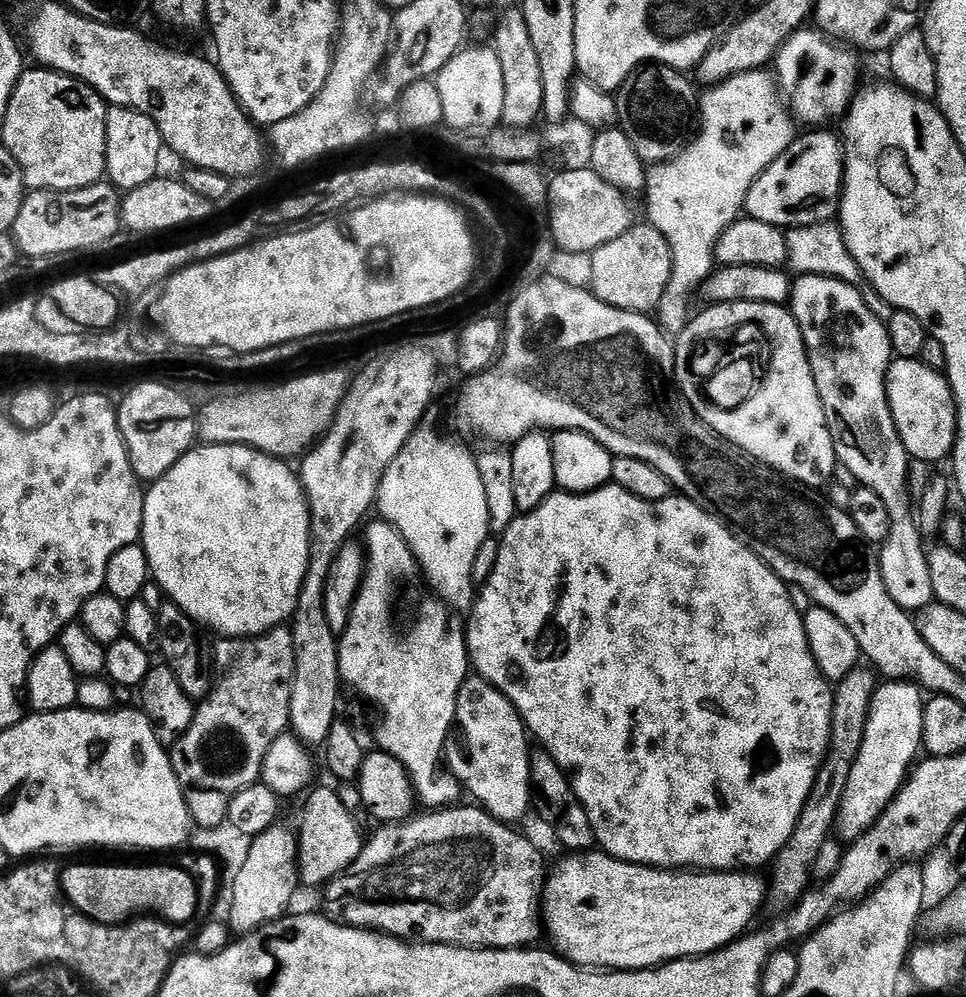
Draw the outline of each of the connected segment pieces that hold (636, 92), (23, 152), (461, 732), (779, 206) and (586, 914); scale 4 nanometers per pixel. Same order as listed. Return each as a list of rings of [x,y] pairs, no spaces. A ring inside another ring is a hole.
[[[649,62],[635,68],[615,93],[619,127],[649,165],[665,163],[678,155],[697,127],[698,92],[693,81],[684,76],[681,69]]]
[[[36,66],[36,69],[25,70],[20,74],[20,80],[12,92],[12,97],[6,110],[6,118],[2,121],[4,128],[3,147],[8,149],[8,153],[16,159],[18,166],[22,170],[25,189],[41,192],[50,190],[51,192],[65,192],[66,190],[82,190],[91,184],[101,183],[105,179],[108,170],[108,159],[106,158],[106,118],[108,117],[109,105],[90,87],[81,80],[75,80],[72,76],[64,76],[61,72],[53,72],[43,66]]]
[[[475,674],[468,675],[458,690],[458,700],[456,702],[456,723],[453,724],[451,732],[448,733],[448,743],[446,745],[446,764],[452,775],[460,781],[463,791],[467,793],[467,795],[469,792],[469,794],[476,799],[473,801],[475,801],[479,807],[483,808],[484,811],[489,812],[496,820],[503,820],[504,823],[509,826],[515,825],[517,823],[515,820],[520,820],[527,814],[528,806],[530,810],[530,805],[534,800],[534,789],[531,782],[531,755],[528,740],[530,741],[530,733],[524,726],[524,719],[520,717],[520,711],[518,711],[514,705],[512,705],[511,702],[509,702],[509,700],[507,700],[494,685],[492,685],[491,682],[489,682],[489,680],[484,680],[481,676]]]
[[[812,130],[805,136],[797,135],[781,156],[750,186],[746,194],[744,212],[747,219],[766,222],[775,228],[789,230],[835,221],[840,211],[840,193],[844,191],[844,147],[839,135],[828,130]]]
[[[587,850],[587,851],[573,851],[571,854],[564,854],[564,857],[557,862],[556,865],[551,865],[550,871],[547,873],[545,882],[542,887],[542,924],[546,929],[546,936],[552,939],[551,947],[555,949],[557,953],[563,959],[569,960],[571,964],[577,965],[585,970],[639,970],[642,968],[655,968],[662,964],[667,964],[670,960],[683,960],[685,958],[691,958],[694,956],[704,956],[708,952],[717,952],[718,949],[723,948],[737,940],[741,936],[745,935],[749,931],[748,923],[756,916],[756,911],[765,905],[766,902],[766,884],[765,881],[760,881],[756,874],[749,874],[744,870],[729,870],[726,872],[717,872],[715,870],[669,870],[667,868],[649,868],[646,864],[627,864],[624,860],[619,860],[613,856],[608,855],[603,850]]]

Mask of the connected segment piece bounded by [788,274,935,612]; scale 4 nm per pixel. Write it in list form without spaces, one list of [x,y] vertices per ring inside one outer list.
[[[797,275],[788,306],[802,330],[836,457],[863,487],[878,493],[889,511],[890,534],[878,550],[884,585],[900,608],[919,612],[933,603],[935,596],[914,500],[906,490],[910,484],[910,457],[902,446],[889,406],[887,378],[894,353],[887,323],[874,313],[860,290],[857,285],[831,276]]]

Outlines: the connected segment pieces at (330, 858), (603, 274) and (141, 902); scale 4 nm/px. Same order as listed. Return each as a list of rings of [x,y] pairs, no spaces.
[[[315,788],[307,793],[308,801],[300,812],[298,876],[303,883],[305,880],[308,884],[324,886],[356,863],[356,859],[360,857],[362,839],[360,840],[360,828],[356,825],[357,817],[348,812],[346,806],[342,806],[336,788]]]
[[[633,223],[624,234],[594,249],[590,260],[590,291],[599,300],[627,312],[652,314],[659,309],[662,294],[666,294],[666,286],[672,277],[672,255],[666,238],[662,238],[654,225]]]
[[[72,864],[61,871],[60,884],[64,888],[64,895],[82,915],[109,926],[123,925],[141,914],[151,914],[161,921],[184,926],[201,903],[190,874],[183,867],[171,868],[168,864]]]

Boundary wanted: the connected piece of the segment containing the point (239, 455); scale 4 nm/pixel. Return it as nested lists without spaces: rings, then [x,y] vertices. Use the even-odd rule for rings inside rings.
[[[209,444],[193,447],[176,463],[162,479],[155,481],[147,489],[144,497],[144,526],[142,529],[142,547],[148,559],[151,579],[160,585],[165,597],[178,607],[191,620],[195,620],[201,629],[209,628],[217,632],[217,637],[233,640],[246,640],[254,636],[264,636],[270,630],[287,625],[296,612],[300,591],[306,578],[310,562],[310,518],[308,499],[304,497],[304,488],[299,475],[287,468],[283,459],[267,456],[256,448],[247,448],[244,444]]]

